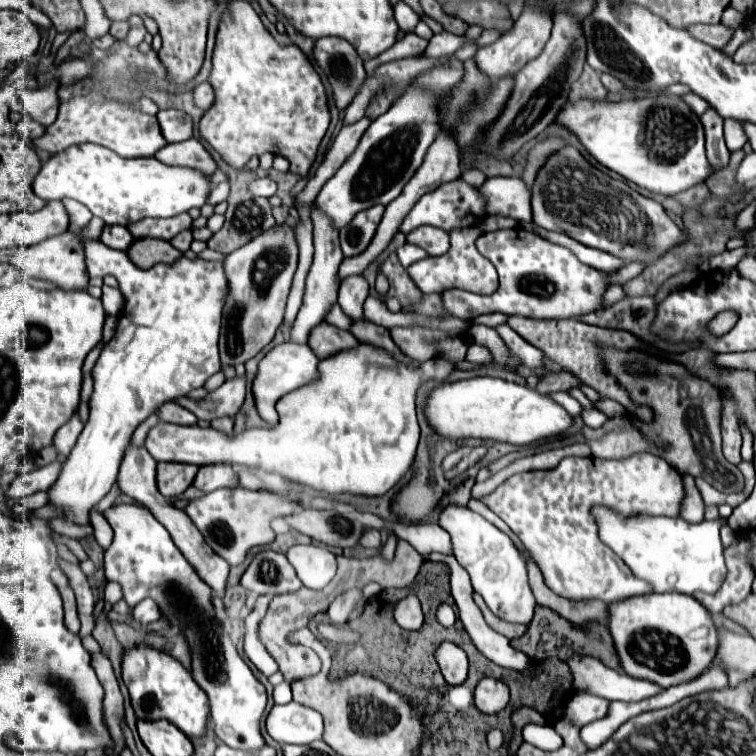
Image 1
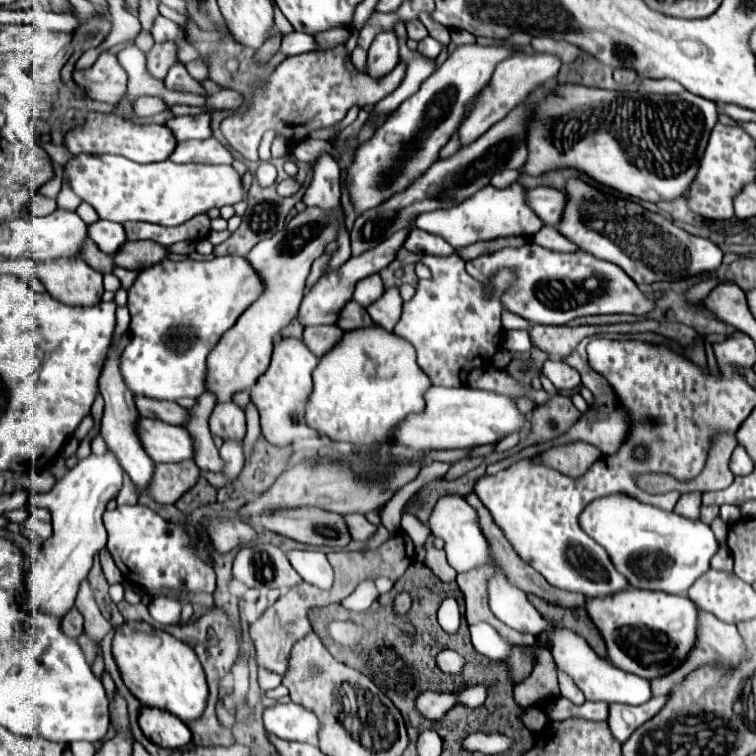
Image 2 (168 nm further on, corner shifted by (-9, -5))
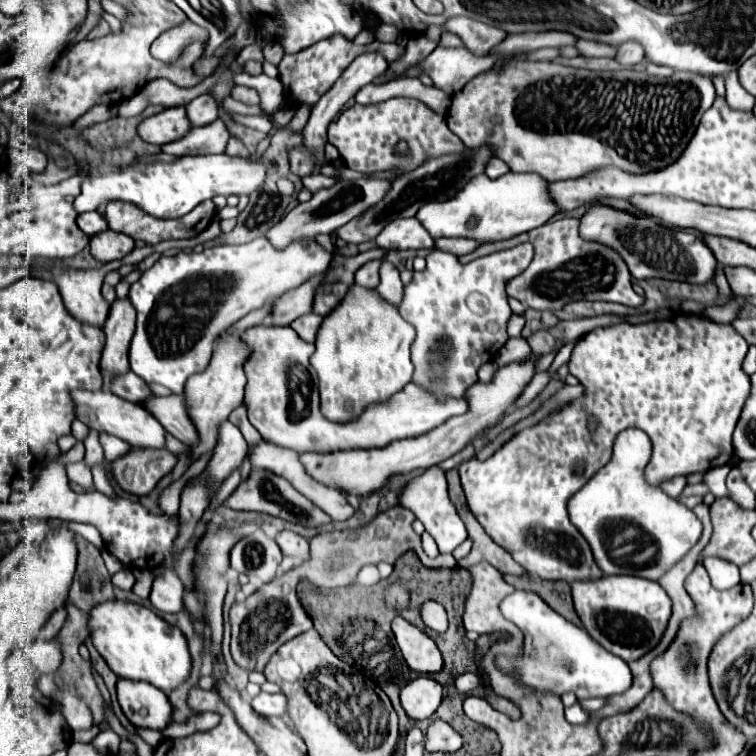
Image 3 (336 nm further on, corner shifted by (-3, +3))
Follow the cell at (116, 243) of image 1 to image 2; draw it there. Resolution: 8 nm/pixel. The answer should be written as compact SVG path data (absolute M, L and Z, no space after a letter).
M96 220L94 224L88 226L88 238L104 252L104 254L114 254L124 242L126 234L120 224L114 224L110 220Z

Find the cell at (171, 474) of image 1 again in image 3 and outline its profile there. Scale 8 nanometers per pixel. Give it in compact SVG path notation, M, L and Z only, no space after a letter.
M132 448L124 458L112 464L118 484L136 496L150 494L156 484L174 470L178 458L168 450L142 450Z

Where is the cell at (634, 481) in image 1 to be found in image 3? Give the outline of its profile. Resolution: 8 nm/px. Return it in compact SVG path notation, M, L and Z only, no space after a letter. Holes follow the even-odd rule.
M680 314L680 318L670 320L676 322L616 324L608 328L596 328L582 336L572 350L568 370L580 380L580 384L586 388L586 394L580 400L560 408L538 426L522 430L492 458L484 462L472 458L458 466L472 514L484 526L488 536L506 552L510 552L512 558L530 574L540 576L542 580L564 580L568 584L576 580L598 580L604 576L592 556L590 544L570 522L566 504L600 468L610 462L612 444L620 430L634 426L650 436L652 458L644 470L650 486L660 488L664 482L676 476L710 470L730 460L732 432L750 394L750 376L742 370L748 342L744 342L744 338L730 324L716 324L704 316ZM588 414L596 416L600 422L596 432L590 432L586 426ZM580 458L586 462L586 470L582 476L576 476L572 464Z

